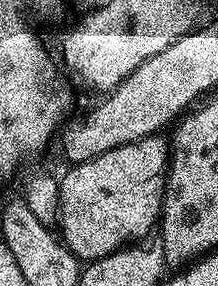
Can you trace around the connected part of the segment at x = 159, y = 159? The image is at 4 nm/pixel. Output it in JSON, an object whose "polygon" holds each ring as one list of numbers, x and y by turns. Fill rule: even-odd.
{"polygon":[[160,134,150,135,139,142,117,146,87,162,70,166,69,171,60,178,59,233,63,243,76,257,92,259,107,256,120,247,148,236,156,228,162,216,166,174,170,164,170,144,163,138]]}

